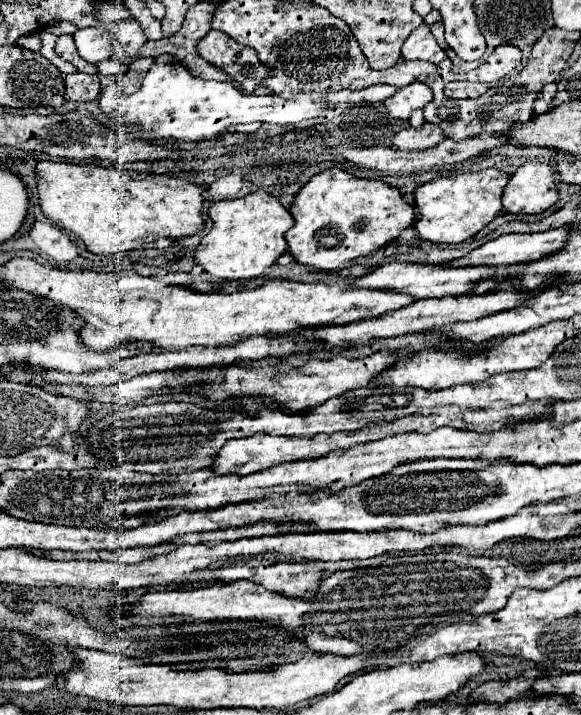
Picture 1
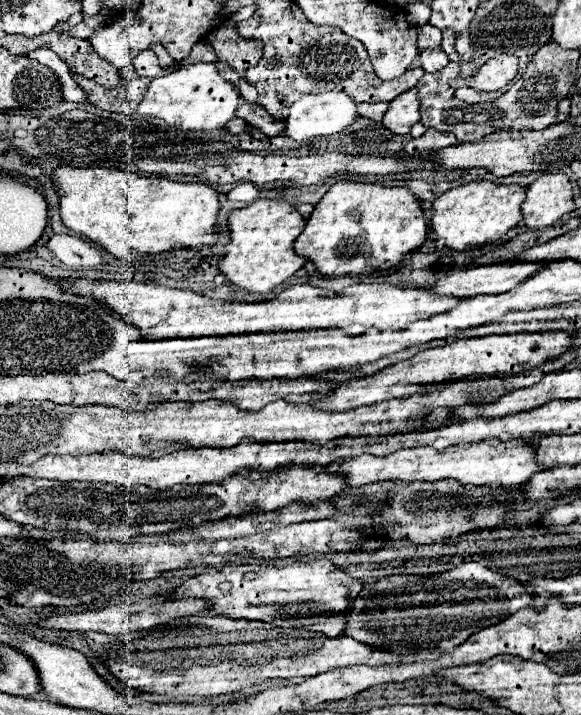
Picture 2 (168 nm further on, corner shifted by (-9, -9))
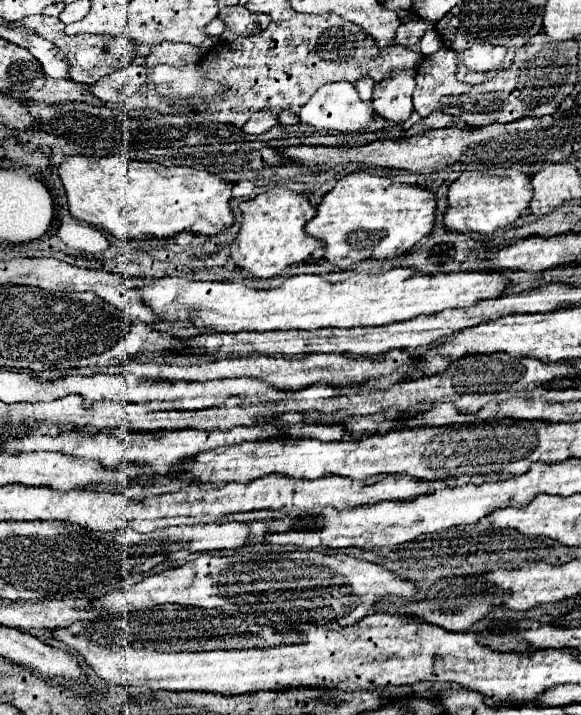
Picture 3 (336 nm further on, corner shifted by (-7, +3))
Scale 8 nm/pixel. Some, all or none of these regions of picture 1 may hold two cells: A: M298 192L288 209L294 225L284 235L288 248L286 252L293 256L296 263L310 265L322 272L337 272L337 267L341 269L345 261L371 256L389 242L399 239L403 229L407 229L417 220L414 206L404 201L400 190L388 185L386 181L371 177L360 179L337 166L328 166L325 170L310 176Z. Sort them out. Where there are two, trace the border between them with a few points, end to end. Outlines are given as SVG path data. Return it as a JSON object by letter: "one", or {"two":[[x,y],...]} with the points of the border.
{"A":"one"}

